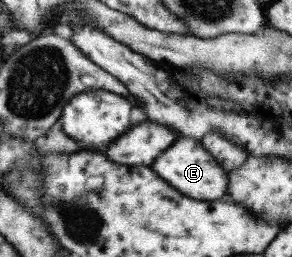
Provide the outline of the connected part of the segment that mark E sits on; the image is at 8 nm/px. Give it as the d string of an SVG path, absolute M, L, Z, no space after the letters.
M177 136L177 140L153 160L151 170L159 178L167 180L167 184L171 184L183 196L189 196L195 200L217 200L217 198L224 200L225 184L229 182L227 174L219 168L219 164L201 146L199 140L188 136Z

